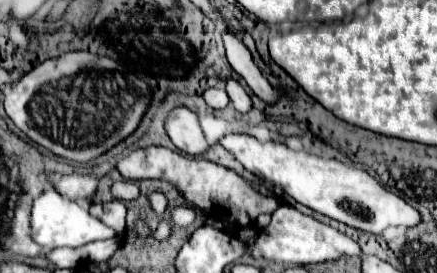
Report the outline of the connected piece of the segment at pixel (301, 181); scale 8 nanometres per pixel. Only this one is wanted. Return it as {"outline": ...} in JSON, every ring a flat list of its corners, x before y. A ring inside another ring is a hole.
{"outline":[[225,135,221,139,221,145,229,153,233,153,235,159,241,161,241,165,253,175,257,175,261,181,283,189,283,193,293,197,297,203,303,203,305,207,323,213,335,221,341,221,349,227,367,233,381,233,387,227,413,227,421,221,421,215,411,205,387,191,367,171,349,163,325,159,307,151,291,151,275,141,261,143,249,135]]}

